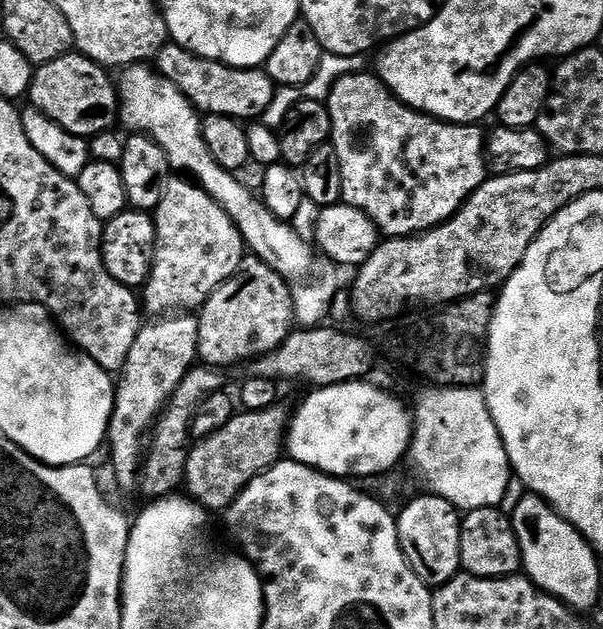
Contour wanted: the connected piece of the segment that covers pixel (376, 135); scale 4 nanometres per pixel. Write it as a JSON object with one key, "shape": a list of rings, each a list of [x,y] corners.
{"shape":[[[348,73],[338,78],[326,96],[332,124],[330,143],[338,155],[338,167],[342,167],[342,201],[350,207],[358,207],[385,238],[415,237],[449,221],[466,199],[488,180],[486,133],[476,123],[455,125],[412,109],[406,102],[399,101],[379,76],[369,73]]]}

